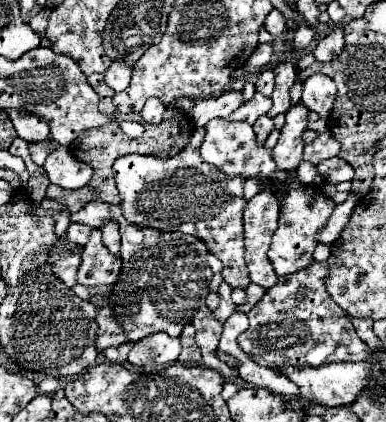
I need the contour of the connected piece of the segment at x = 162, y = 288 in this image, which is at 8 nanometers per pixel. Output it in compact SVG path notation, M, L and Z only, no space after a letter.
M89 202L69 216L71 222L87 224L91 228L99 228L105 218L121 224L123 270L111 290L117 294L117 318L125 324L125 336L129 336L129 342L137 342L155 332L179 336L183 326L191 322L193 314L205 306L209 294L213 272L203 260L207 256L203 240L181 232L159 232L135 226L125 220L121 206L105 202Z

